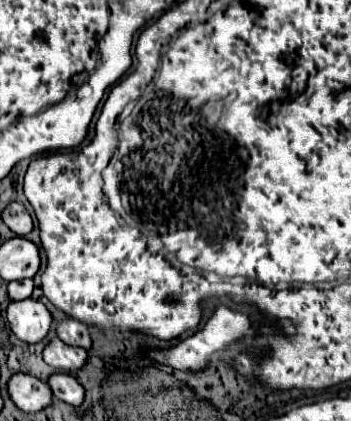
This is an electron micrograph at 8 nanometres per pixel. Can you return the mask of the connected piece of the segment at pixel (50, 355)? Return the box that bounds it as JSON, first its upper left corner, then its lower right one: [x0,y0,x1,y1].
[43,338,87,372]

